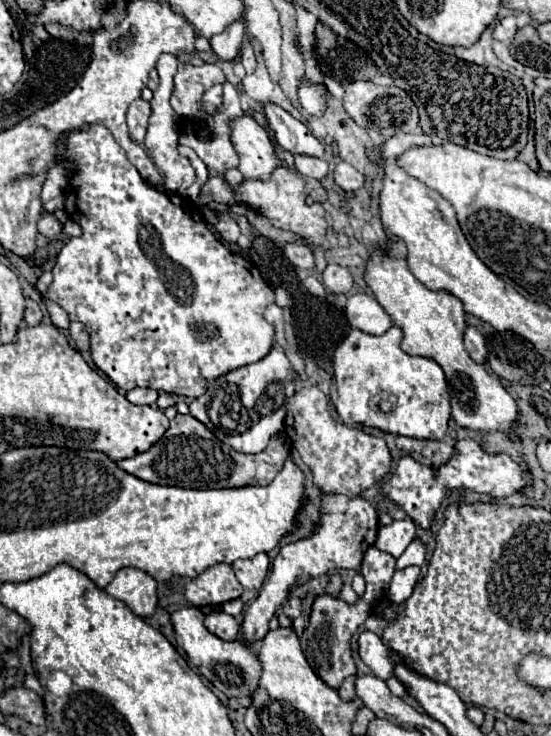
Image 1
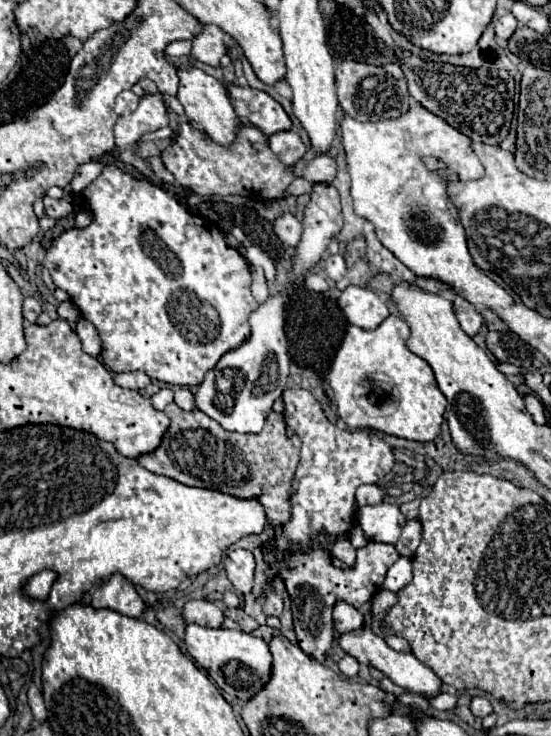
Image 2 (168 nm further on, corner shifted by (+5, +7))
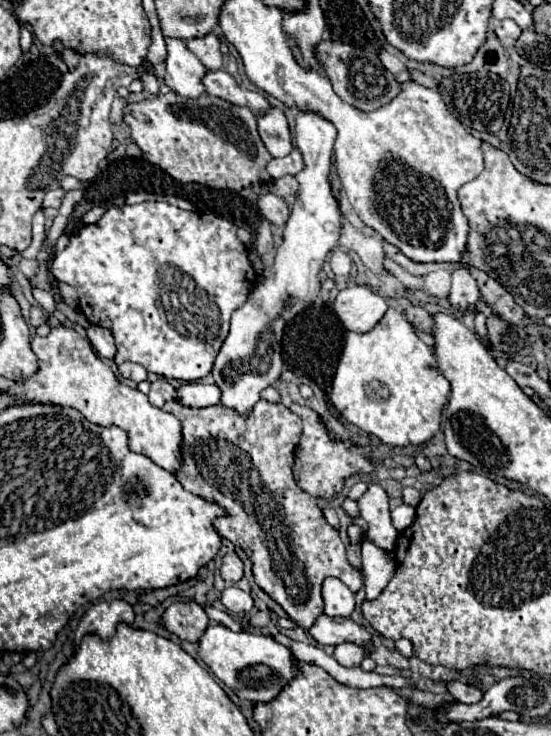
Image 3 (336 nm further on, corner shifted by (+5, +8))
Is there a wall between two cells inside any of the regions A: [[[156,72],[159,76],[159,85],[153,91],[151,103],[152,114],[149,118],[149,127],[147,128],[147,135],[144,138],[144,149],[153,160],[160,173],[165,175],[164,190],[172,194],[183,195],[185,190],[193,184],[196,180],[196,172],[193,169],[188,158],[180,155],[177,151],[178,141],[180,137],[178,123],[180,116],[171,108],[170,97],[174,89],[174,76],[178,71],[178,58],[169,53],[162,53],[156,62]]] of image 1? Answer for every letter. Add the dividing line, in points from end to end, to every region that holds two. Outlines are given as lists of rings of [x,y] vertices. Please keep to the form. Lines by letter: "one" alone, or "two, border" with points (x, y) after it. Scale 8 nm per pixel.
A: one

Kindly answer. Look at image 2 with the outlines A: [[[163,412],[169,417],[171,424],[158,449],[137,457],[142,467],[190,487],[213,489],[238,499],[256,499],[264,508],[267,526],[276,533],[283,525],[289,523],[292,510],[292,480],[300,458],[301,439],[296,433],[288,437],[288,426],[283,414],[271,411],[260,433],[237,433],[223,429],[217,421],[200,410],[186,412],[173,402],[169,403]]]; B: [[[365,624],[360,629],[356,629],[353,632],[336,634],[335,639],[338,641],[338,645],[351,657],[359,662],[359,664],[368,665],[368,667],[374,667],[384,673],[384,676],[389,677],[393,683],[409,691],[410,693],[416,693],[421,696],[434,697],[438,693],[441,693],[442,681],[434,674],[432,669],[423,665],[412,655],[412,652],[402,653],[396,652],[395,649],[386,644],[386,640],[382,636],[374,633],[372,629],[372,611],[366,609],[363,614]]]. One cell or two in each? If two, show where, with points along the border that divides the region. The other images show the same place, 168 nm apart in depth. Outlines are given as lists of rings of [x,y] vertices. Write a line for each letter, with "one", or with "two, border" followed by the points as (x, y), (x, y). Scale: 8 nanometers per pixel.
A: one
B: one

